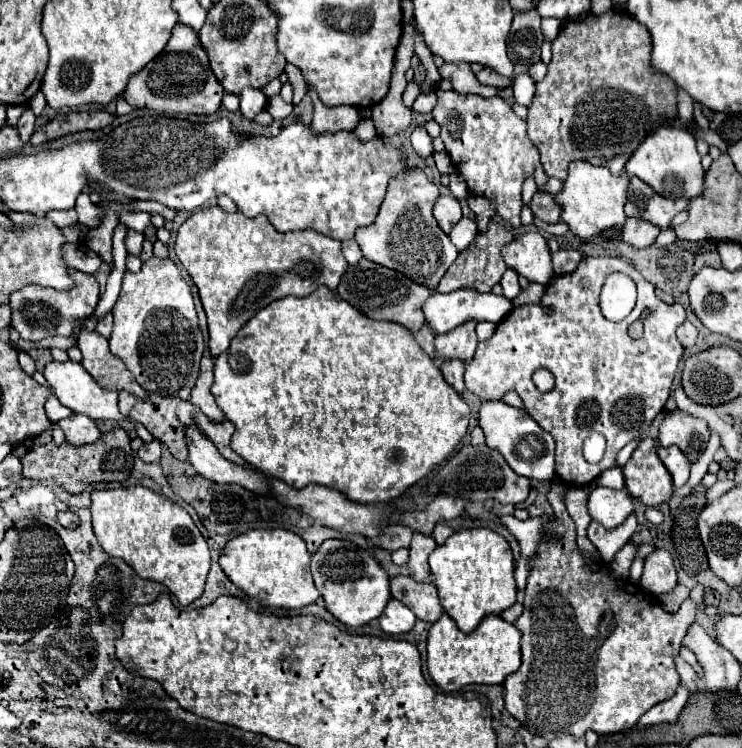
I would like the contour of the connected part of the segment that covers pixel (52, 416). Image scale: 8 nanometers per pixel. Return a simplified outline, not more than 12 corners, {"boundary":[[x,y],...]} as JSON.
{"boundary":[[55,396],[45,404],[49,420],[69,418],[73,412]]}

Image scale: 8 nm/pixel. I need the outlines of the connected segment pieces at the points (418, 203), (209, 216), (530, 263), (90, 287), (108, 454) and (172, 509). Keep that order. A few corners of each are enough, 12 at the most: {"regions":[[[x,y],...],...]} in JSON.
{"regions":[[[393,176],[363,256],[435,288],[459,254],[433,218],[437,184]],[[219,204],[175,252],[219,356],[273,300],[335,290],[341,242]],[[539,232],[501,248],[529,282],[553,278],[551,250]],[[95,276],[73,288],[27,284],[9,298],[11,326],[37,342],[69,336],[99,302]],[[113,428],[93,444],[53,442],[23,456],[23,476],[69,494],[125,482],[131,438]],[[143,486],[93,490],[101,548],[187,606],[209,548],[191,516]]]}

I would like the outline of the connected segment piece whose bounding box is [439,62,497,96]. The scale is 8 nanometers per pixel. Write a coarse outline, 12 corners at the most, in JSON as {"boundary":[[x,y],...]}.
{"boundary":[[445,62],[443,80],[461,94],[495,96],[497,88],[477,80],[467,62]]}

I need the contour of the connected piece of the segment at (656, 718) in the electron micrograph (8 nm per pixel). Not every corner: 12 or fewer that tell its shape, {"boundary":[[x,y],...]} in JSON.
{"boundary":[[681,686],[673,698],[655,704],[639,726],[677,720],[689,698]]}

